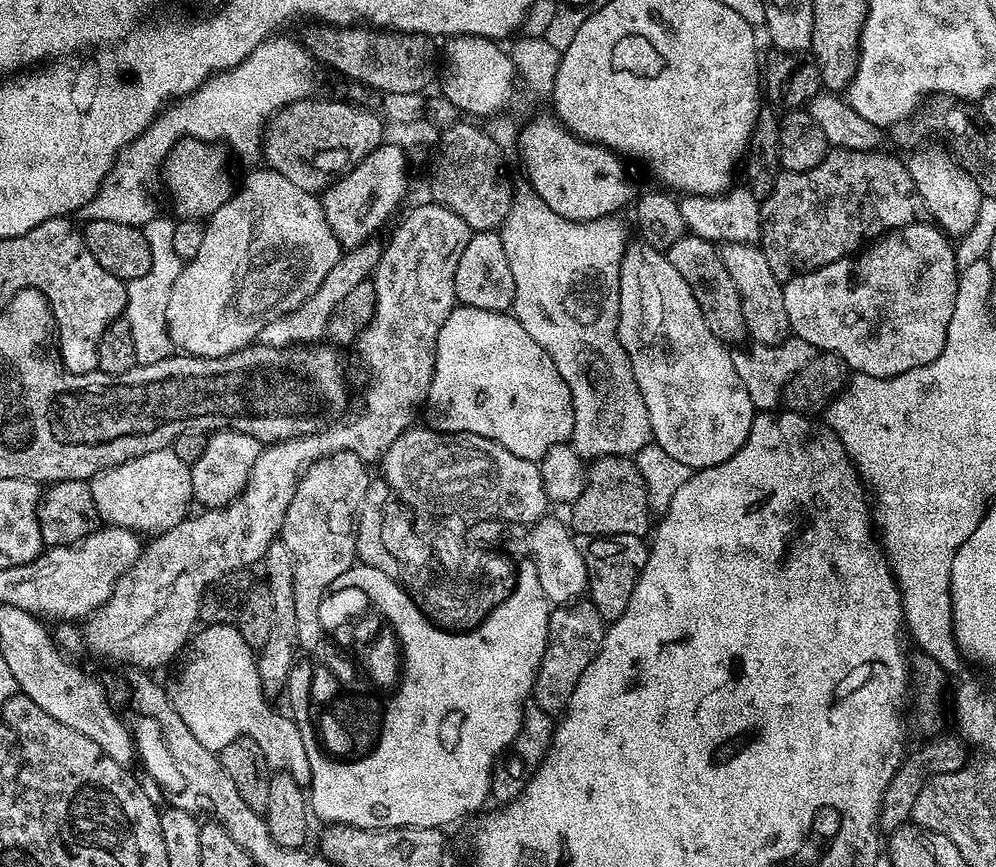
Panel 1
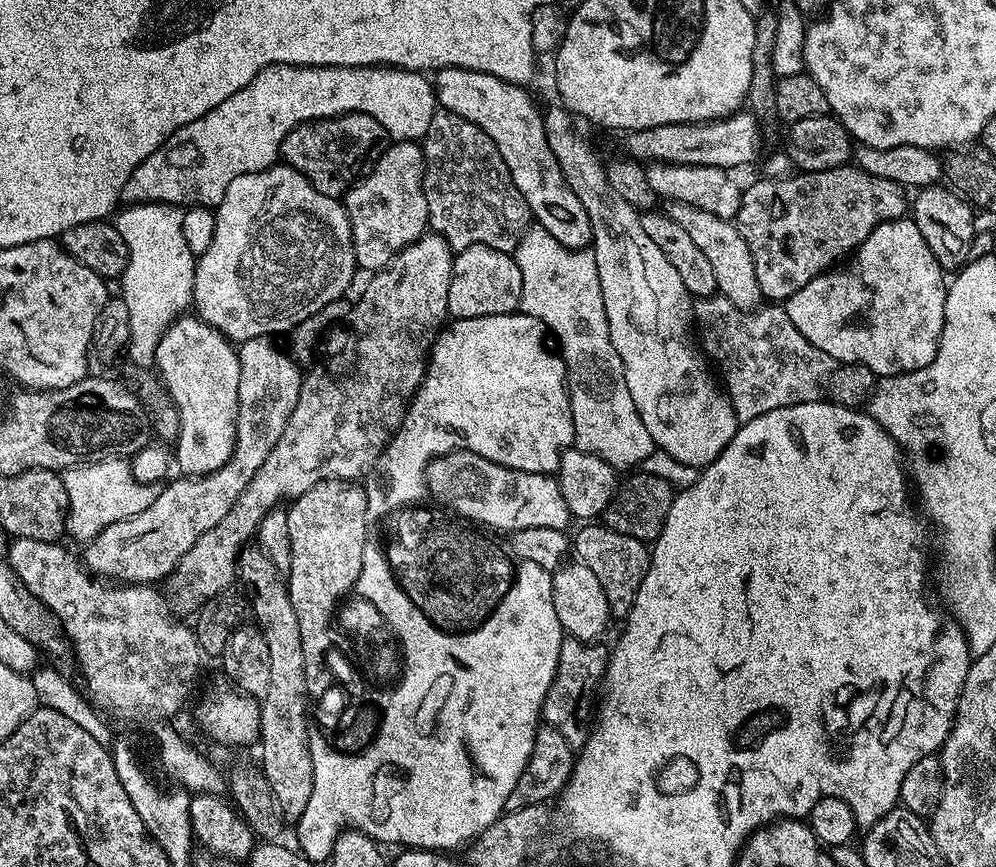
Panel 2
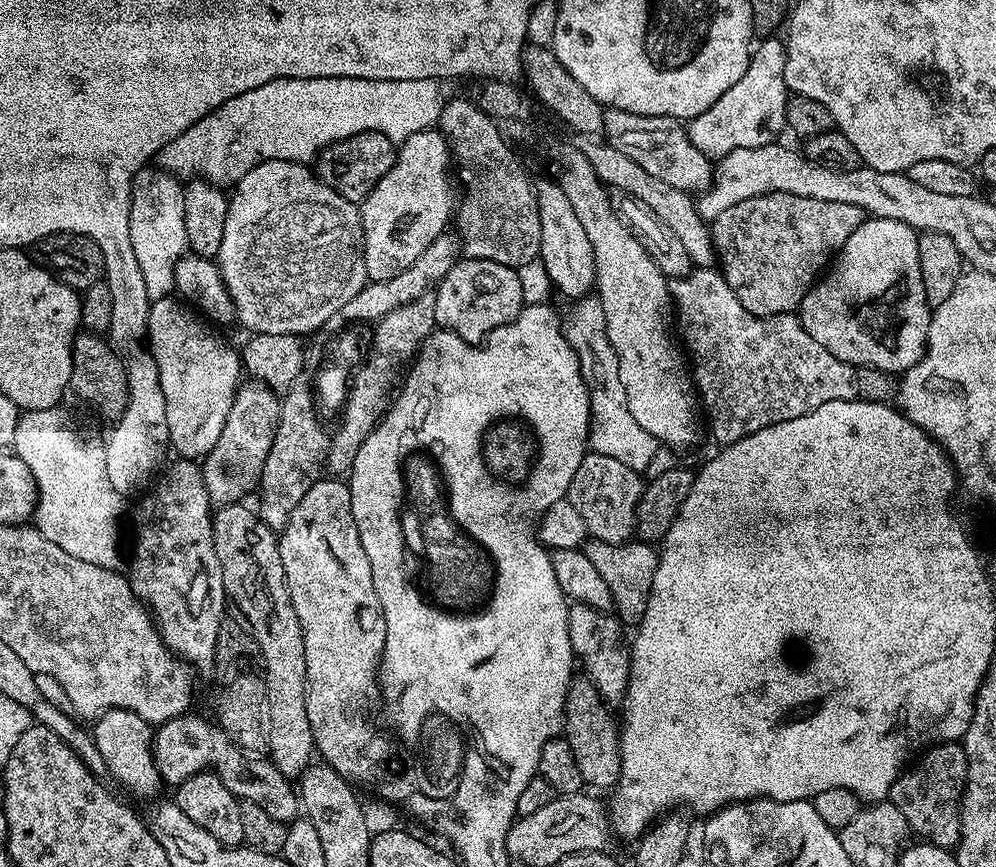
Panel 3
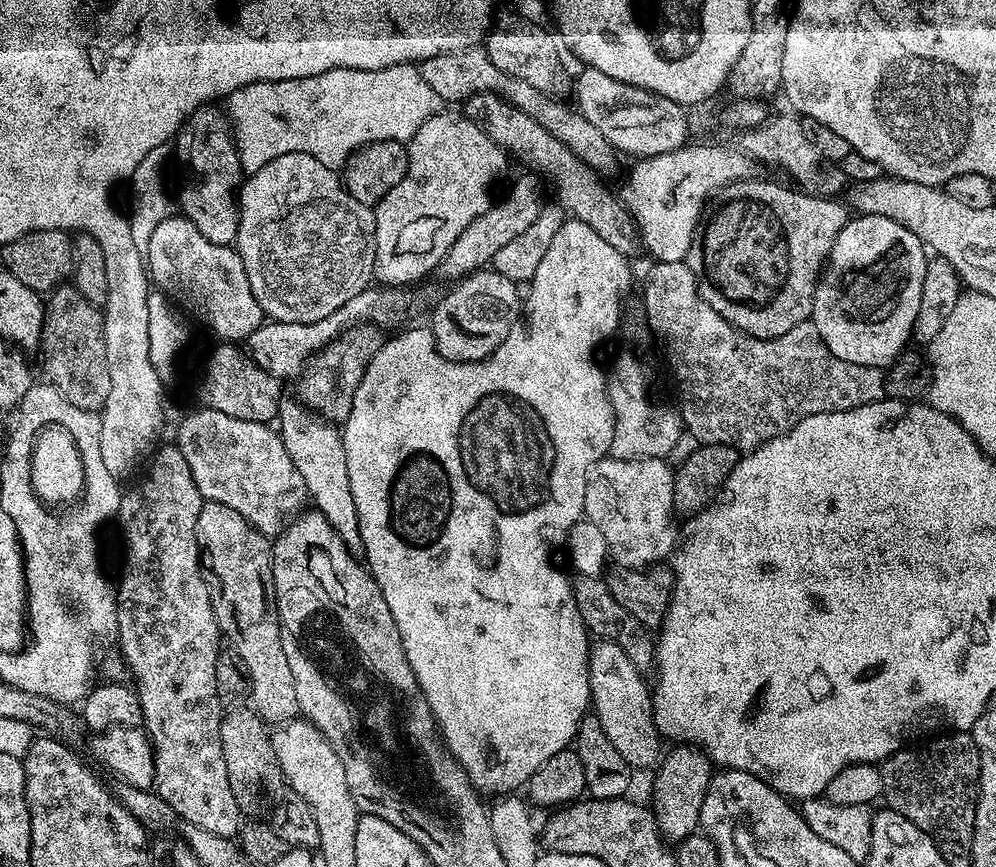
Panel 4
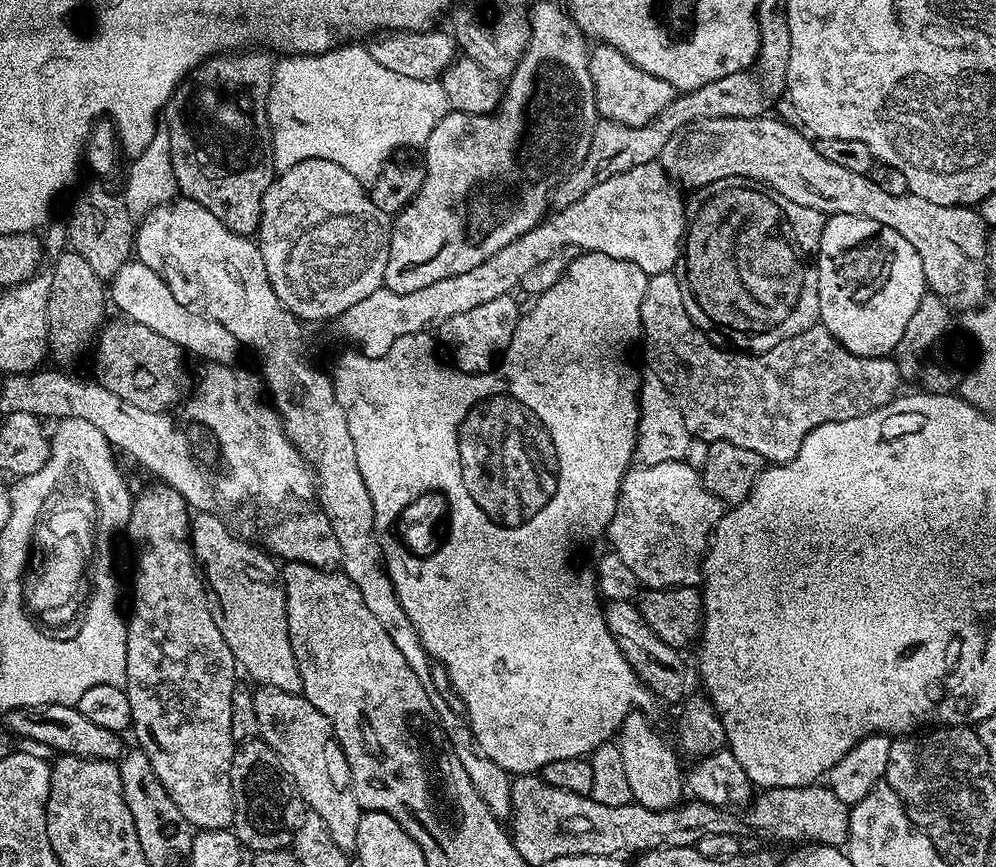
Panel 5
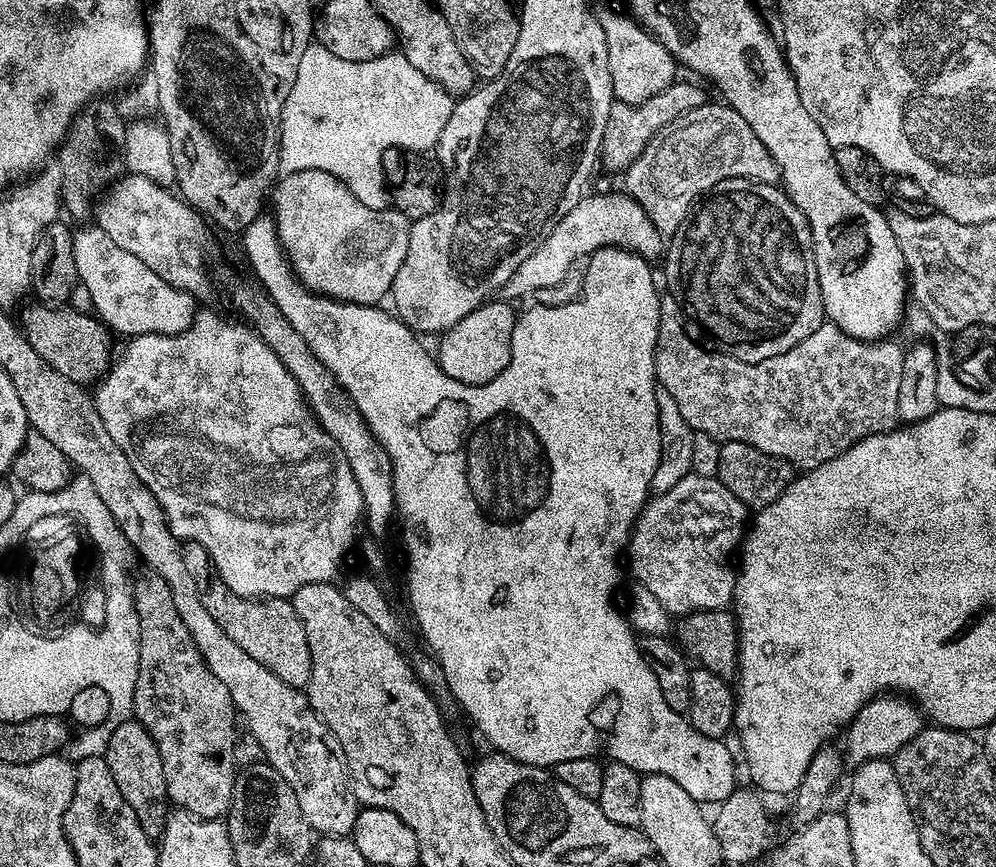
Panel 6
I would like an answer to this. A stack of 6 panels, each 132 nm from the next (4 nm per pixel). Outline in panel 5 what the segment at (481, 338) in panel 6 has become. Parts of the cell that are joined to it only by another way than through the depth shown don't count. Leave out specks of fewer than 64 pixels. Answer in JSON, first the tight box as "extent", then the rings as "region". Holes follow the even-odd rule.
{"extent":[439,295,522,372],"region":[[[507,295],[494,298],[494,302],[482,302],[482,306],[474,306],[474,310],[466,310],[466,314],[454,314],[439,325],[440,336],[452,355],[451,363],[461,372],[487,372],[501,359],[516,329],[516,321],[522,315],[512,299]]]}

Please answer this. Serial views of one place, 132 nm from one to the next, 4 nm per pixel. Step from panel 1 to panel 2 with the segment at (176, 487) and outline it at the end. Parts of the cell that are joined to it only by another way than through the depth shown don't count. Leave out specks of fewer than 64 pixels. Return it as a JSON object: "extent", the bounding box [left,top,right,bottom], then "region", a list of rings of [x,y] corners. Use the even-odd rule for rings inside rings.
{"extent":[63,458,157,540],"region":[[[100,458],[91,464],[77,464],[63,473],[68,499],[67,535],[76,540],[93,540],[99,532],[106,530],[122,518],[142,514],[150,502],[154,502],[157,489],[151,484],[143,484],[134,478],[131,463],[124,458]]]}

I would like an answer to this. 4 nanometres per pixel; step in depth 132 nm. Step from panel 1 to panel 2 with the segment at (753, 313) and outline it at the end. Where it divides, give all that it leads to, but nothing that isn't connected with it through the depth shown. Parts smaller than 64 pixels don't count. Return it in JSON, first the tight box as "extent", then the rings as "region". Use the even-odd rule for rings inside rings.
{"extent":[666,200,761,310],"region":[[[677,200],[667,205],[666,215],[678,222],[678,226],[686,230],[686,234],[690,234],[698,250],[702,250],[702,255],[714,268],[719,295],[734,302],[734,306],[749,310],[755,309],[761,303],[758,274],[754,274],[754,258],[750,254],[750,246],[746,246],[746,238],[742,238],[733,221],[723,220],[718,218],[718,214],[709,214],[707,210],[698,210],[698,206],[690,206]]]}

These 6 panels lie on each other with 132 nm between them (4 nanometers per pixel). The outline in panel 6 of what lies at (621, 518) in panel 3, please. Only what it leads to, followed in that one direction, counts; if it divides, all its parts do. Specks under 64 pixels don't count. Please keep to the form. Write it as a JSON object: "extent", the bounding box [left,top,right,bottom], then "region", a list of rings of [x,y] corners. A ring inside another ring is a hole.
{"extent":[626,474,750,618],"region":[[[689,474],[686,478],[682,478],[682,482],[678,482],[678,486],[670,486],[670,490],[653,495],[648,503],[644,505],[644,509],[636,520],[636,527],[633,528],[631,537],[626,545],[626,560],[632,563],[632,572],[635,583],[646,586],[646,590],[650,590],[650,594],[654,594],[654,598],[658,598],[658,602],[662,602],[662,606],[673,618],[688,616],[691,612],[719,612],[727,609],[733,603],[732,589],[734,587],[734,568],[728,565],[728,559],[732,556],[732,551],[741,547],[742,541],[746,535],[746,529],[750,524],[750,509],[738,498],[734,498],[734,494],[730,494],[730,490],[726,490],[726,486],[716,476],[702,477],[695,474]]]}

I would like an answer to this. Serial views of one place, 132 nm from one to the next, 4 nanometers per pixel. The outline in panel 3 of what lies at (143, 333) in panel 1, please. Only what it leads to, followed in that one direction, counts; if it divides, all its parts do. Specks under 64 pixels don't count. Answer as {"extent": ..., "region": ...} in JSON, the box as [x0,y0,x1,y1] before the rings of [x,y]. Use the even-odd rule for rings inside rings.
{"extent":[130,166,188,301],"region":[[[145,166],[132,179],[130,242],[146,280],[149,299],[155,301],[171,295],[176,283],[175,264],[187,253],[188,239],[183,183],[164,169]]]}

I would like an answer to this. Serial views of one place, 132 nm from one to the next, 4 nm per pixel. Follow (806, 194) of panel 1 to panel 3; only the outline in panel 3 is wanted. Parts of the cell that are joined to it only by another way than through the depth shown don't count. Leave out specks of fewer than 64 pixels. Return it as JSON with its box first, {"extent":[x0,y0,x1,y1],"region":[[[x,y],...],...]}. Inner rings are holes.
{"extent":[710,192,865,316],"region":[[[771,192],[722,210],[710,224],[712,246],[724,281],[750,314],[783,316],[799,309],[812,285],[864,219],[865,212],[850,202],[822,202],[822,198]]]}

